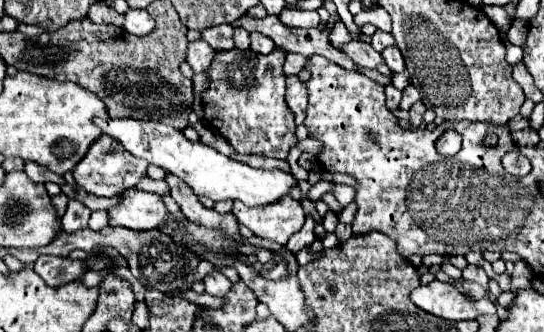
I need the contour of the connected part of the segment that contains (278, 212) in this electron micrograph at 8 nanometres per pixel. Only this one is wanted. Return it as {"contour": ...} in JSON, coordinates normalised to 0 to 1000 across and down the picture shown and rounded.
{"contour":[[[537,593],[522,599],[522,611],[500,611],[500,623],[452,623],[449,611],[430,605],[430,648],[467,708],[500,720],[515,738],[526,738],[533,708],[548,702],[563,660],[551,605],[540,605]]]}

